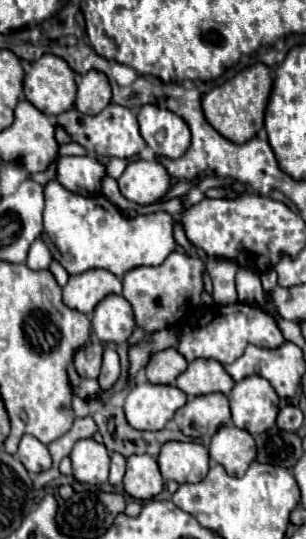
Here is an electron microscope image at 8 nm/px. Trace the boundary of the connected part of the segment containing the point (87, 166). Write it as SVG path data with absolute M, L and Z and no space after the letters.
M57 157L57 181L73 193L99 193L105 167L95 157Z

